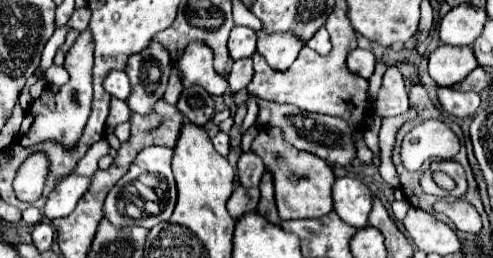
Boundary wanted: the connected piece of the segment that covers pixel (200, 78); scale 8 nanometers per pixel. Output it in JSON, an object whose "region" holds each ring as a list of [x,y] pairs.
{"region":[[[192,41],[184,55],[178,59],[176,67],[182,73],[184,87],[194,83],[202,85],[210,95],[224,95],[228,83],[214,71],[214,53],[204,41]]]}

